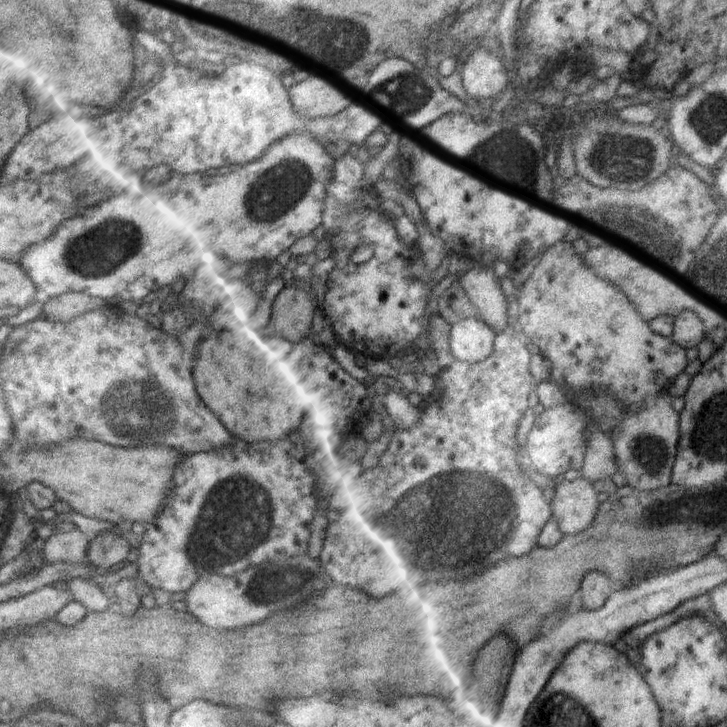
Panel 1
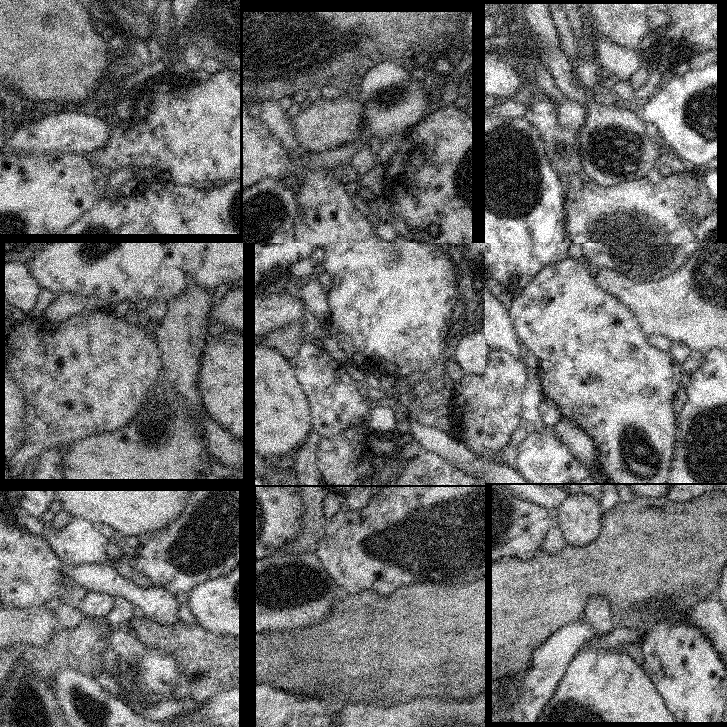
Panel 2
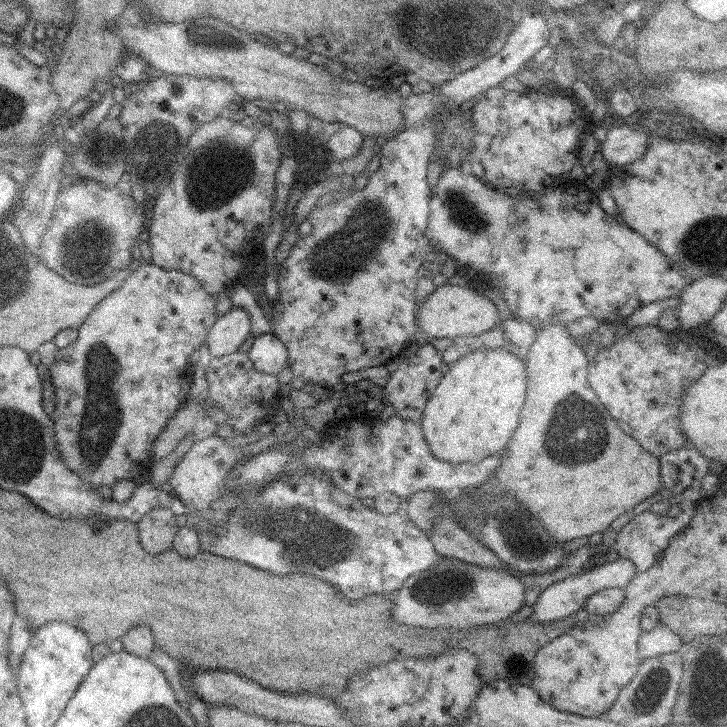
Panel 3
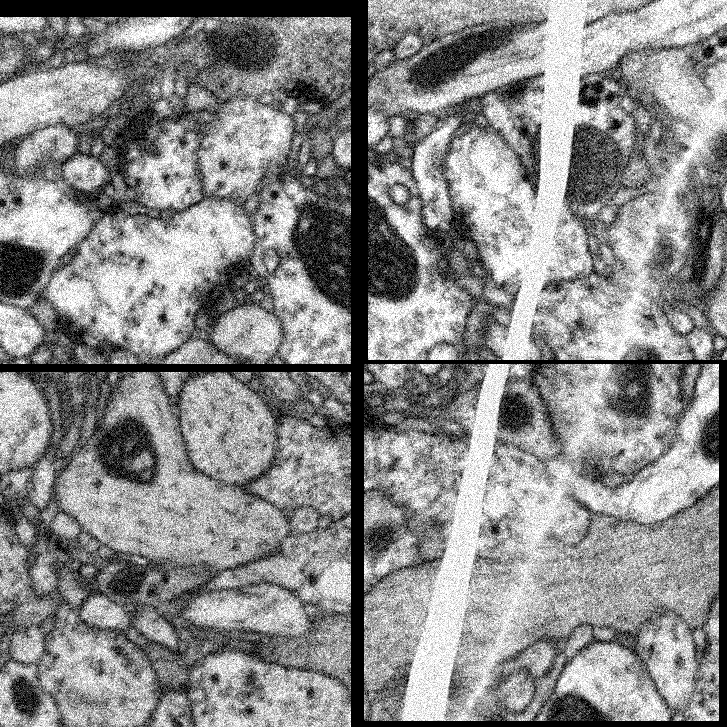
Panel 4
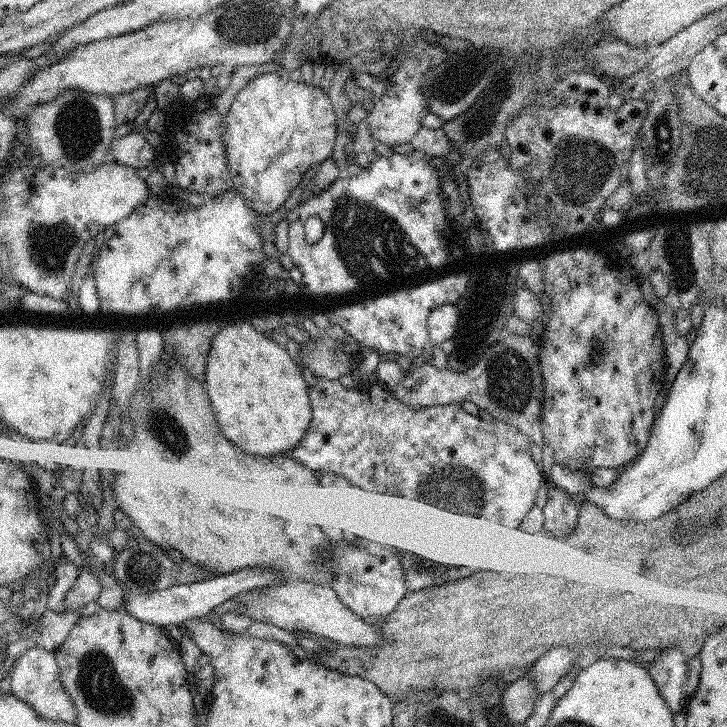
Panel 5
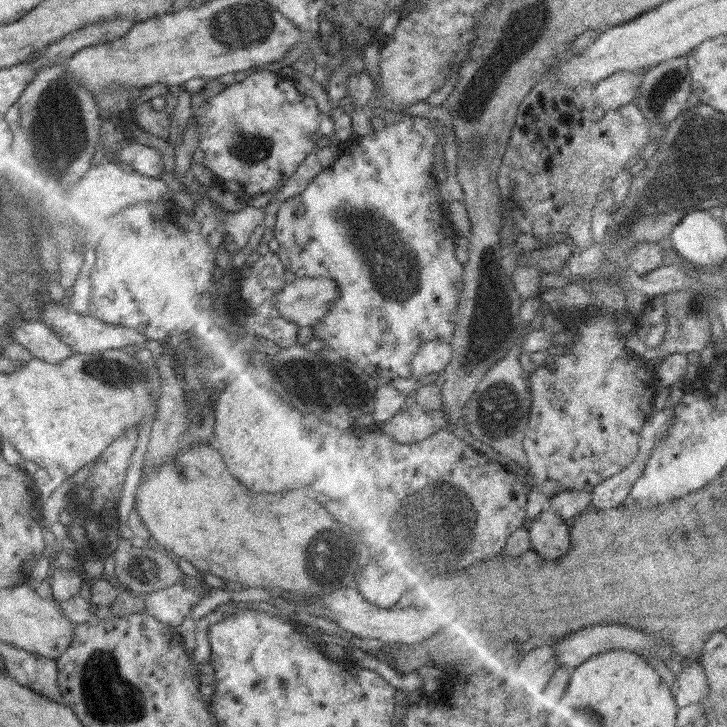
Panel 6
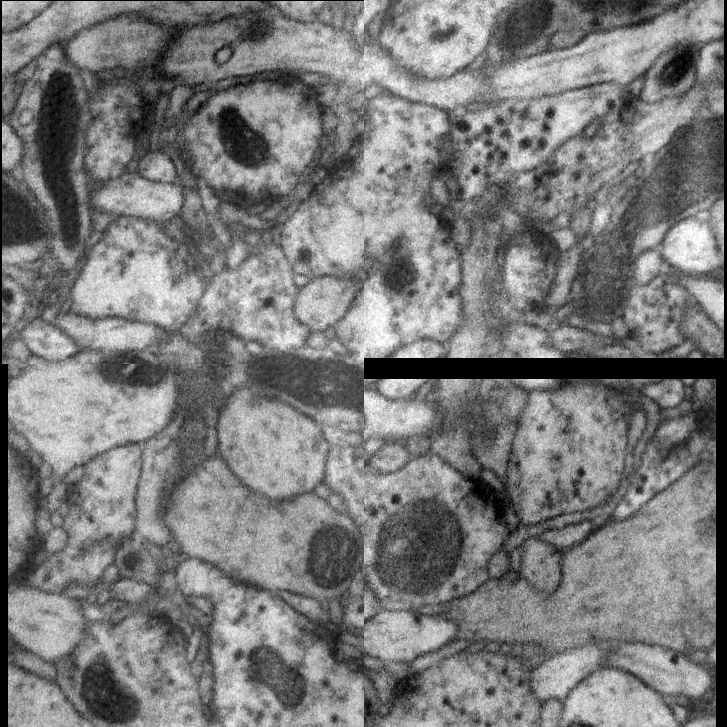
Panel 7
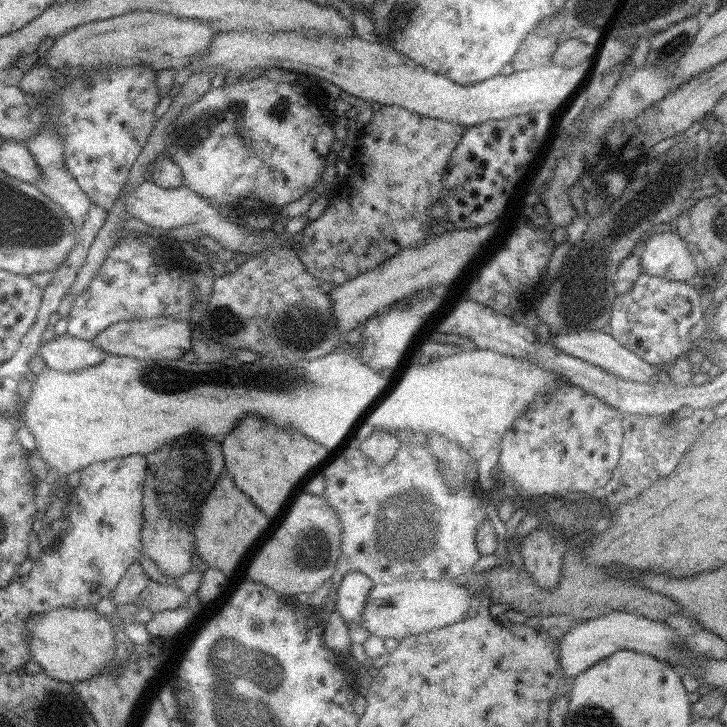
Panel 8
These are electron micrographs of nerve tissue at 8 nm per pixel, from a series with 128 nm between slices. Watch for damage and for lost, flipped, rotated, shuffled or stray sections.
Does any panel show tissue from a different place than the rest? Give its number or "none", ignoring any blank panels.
none

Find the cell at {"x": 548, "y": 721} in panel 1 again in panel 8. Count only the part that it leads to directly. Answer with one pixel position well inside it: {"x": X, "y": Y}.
{"x": 627, "y": 717}

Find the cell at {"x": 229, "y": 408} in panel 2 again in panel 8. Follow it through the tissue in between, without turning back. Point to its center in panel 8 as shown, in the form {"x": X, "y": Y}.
{"x": 288, "y": 475}

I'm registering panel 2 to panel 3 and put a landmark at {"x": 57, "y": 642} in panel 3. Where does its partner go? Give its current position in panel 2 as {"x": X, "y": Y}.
{"x": 676, "y": 637}

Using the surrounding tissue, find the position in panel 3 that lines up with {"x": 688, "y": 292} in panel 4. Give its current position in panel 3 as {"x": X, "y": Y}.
{"x": 59, "y": 300}

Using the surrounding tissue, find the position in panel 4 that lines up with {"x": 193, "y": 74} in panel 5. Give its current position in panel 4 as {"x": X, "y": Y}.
{"x": 152, "y": 101}

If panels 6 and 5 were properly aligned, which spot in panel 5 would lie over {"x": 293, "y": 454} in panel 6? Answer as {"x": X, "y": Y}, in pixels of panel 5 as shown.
{"x": 286, "y": 425}

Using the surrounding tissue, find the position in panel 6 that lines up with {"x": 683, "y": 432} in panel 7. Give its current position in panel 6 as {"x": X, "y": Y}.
{"x": 690, "y": 413}

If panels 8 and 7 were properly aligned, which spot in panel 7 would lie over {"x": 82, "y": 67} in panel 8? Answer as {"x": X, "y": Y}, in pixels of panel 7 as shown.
{"x": 80, "y": 65}

